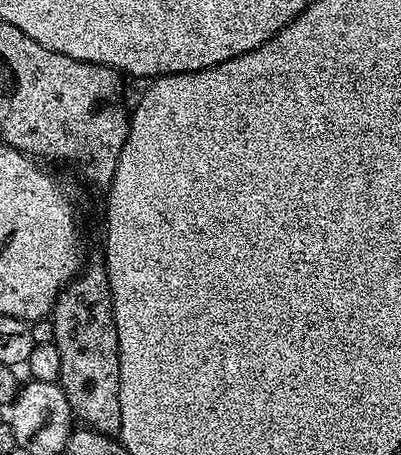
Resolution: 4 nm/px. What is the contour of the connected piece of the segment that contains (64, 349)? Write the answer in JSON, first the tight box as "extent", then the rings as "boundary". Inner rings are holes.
{"extent":[50,279,121,435],"boundary":[[[108,279],[104,282],[104,292],[108,292],[108,296],[59,296],[56,299],[58,310],[52,310],[50,323],[52,336],[56,339],[56,356],[60,359],[58,383],[65,392],[73,415],[93,431],[113,435],[119,431],[121,424],[120,359],[118,330],[112,309],[115,289],[110,286]]]}

